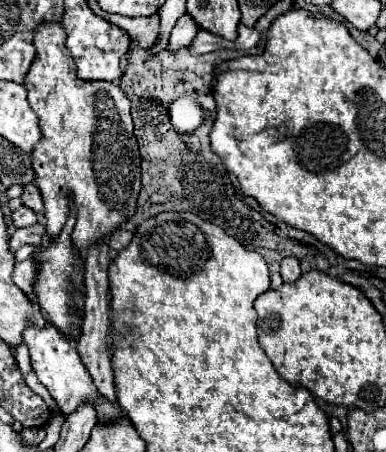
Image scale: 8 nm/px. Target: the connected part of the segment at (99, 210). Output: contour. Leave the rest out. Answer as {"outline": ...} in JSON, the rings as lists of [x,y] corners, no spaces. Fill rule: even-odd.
{"outline":[[[41,21],[33,45],[35,59],[23,85],[43,133],[31,151],[31,167],[45,205],[47,235],[55,237],[63,229],[63,221],[69,215],[69,195],[73,195],[77,223],[71,237],[73,245],[85,253],[97,237],[111,235],[137,209],[141,155],[133,135],[129,99],[111,81],[83,81],[77,77],[75,61],[65,47],[61,21]]]}

